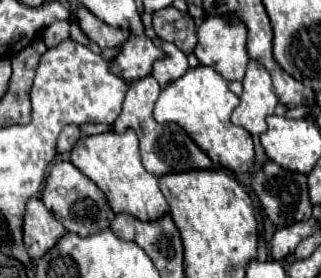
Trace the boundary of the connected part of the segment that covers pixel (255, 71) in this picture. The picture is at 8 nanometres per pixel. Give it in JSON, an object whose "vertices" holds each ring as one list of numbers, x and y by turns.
{"vertices":[[250,59,242,85,244,91,240,95,240,105,232,113,232,123,244,127,252,135,262,135,266,131,264,119,274,113,278,97,272,89,270,75,260,61]]}

